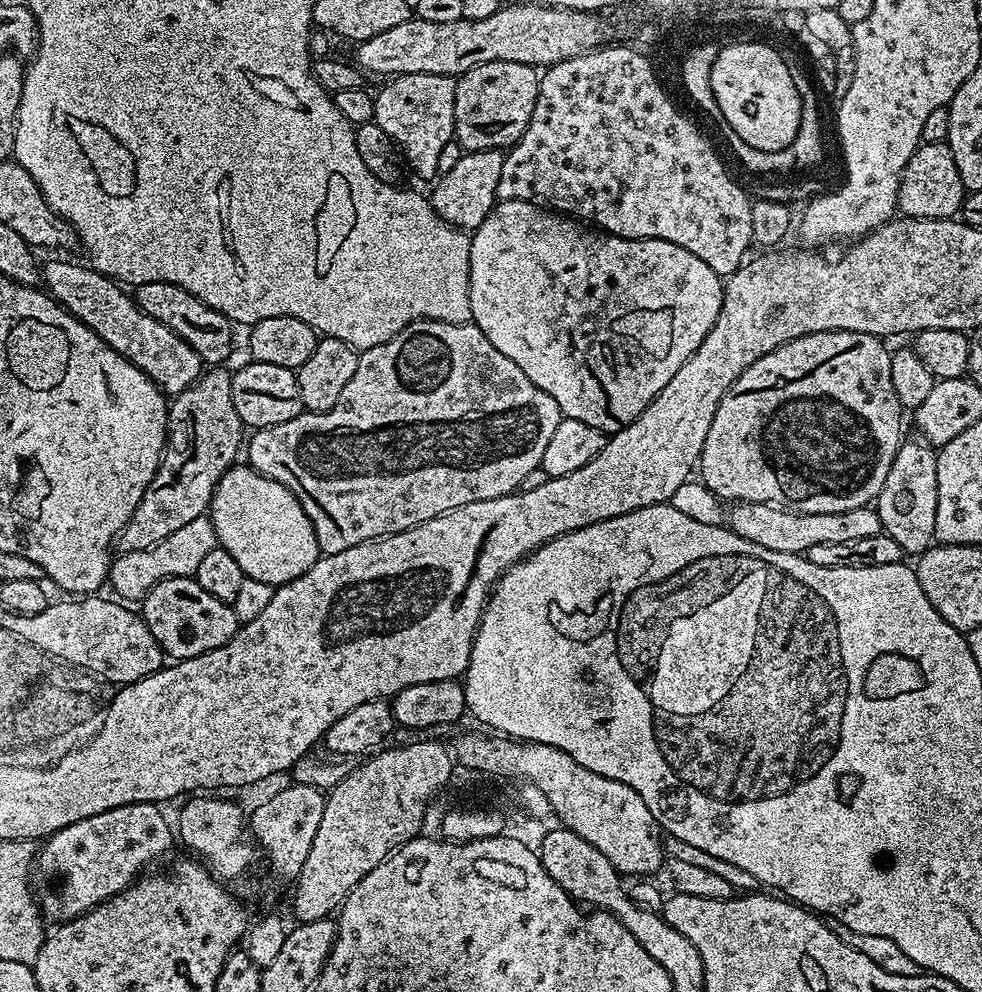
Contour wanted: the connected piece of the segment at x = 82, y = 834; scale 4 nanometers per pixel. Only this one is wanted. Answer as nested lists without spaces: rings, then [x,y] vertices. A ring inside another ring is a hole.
[[[155,804],[118,806],[114,810],[82,818],[82,822],[74,822],[58,830],[53,836],[47,837],[39,845],[30,873],[32,894],[45,921],[63,922],[78,918],[82,913],[88,912],[127,888],[145,871],[144,864],[166,855],[172,848],[172,840],[174,844],[174,828],[173,825],[172,828],[168,825],[167,818],[160,811]]]

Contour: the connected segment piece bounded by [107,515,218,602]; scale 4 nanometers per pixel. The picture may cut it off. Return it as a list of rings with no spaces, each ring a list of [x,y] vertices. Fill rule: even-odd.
[[[207,515],[194,518],[186,526],[179,527],[178,532],[170,534],[168,538],[154,544],[152,548],[138,553],[119,553],[111,561],[107,583],[112,584],[112,588],[117,592],[115,595],[121,601],[132,602],[128,600],[143,601],[147,594],[159,580],[174,578],[175,576],[195,577],[198,570],[198,562],[210,554],[210,550],[217,548],[216,527],[212,525],[211,519]]]

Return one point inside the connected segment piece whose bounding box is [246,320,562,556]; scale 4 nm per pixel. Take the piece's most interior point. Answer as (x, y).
(435, 418)

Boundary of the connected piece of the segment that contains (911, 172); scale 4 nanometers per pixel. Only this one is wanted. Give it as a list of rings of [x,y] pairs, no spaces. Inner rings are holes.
[[[921,143],[902,170],[896,203],[905,216],[946,220],[959,213],[965,195],[966,189],[958,174],[958,166],[954,166],[954,154],[950,154],[947,143]]]

